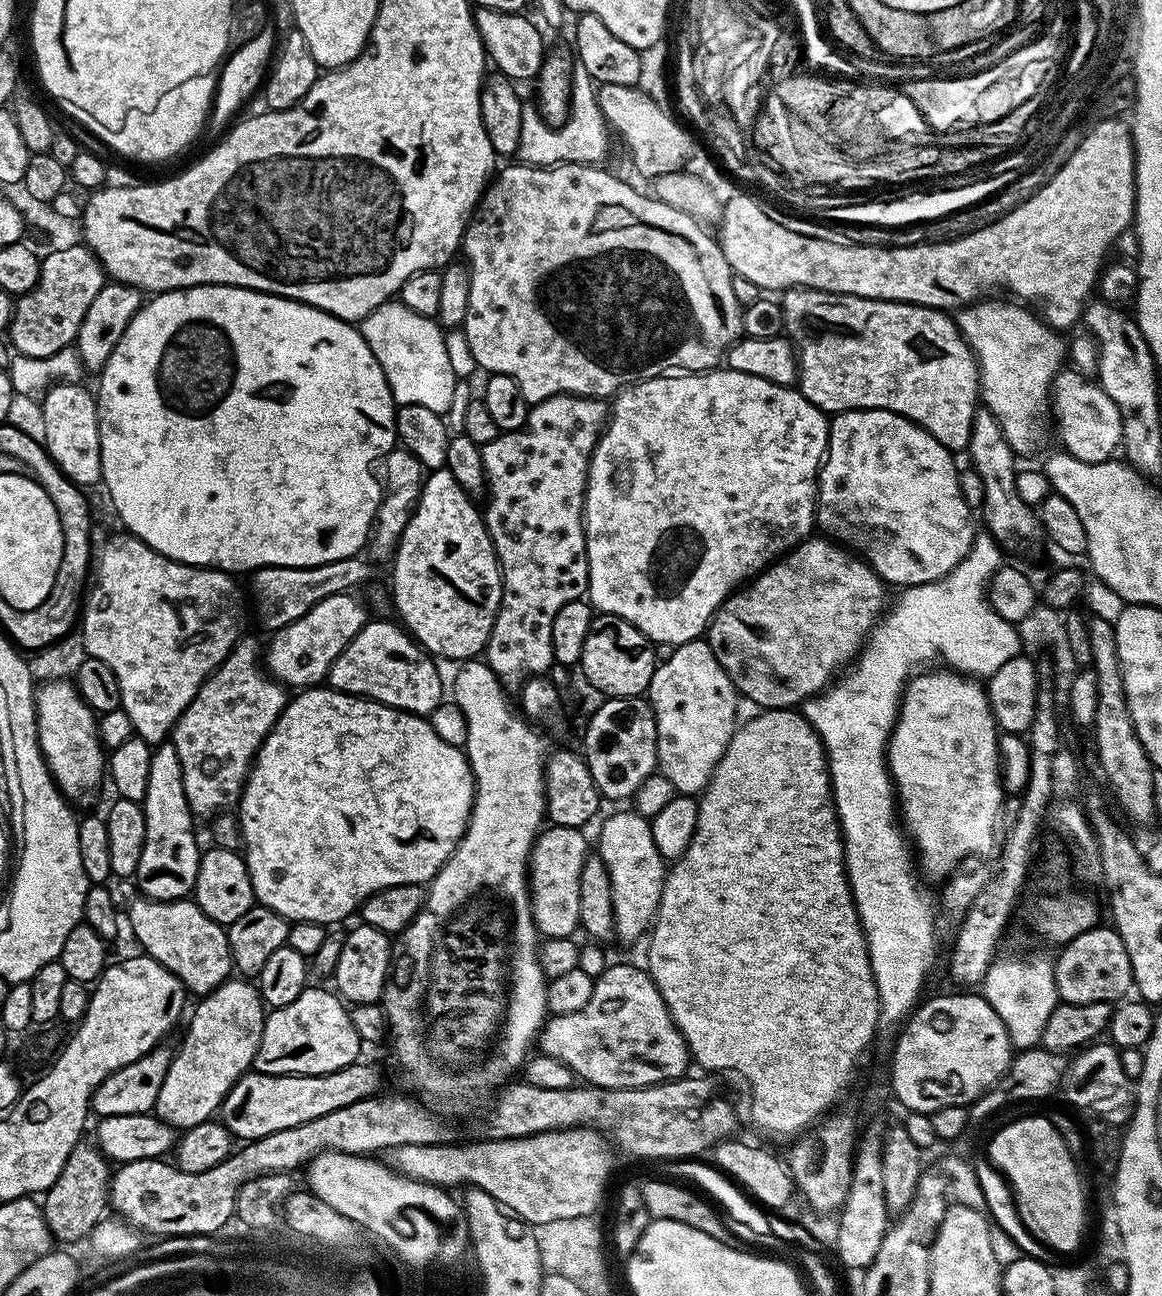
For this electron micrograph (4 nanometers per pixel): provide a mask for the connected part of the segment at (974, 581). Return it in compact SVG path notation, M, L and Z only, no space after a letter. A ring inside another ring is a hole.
M977 535L966 558L962 558L962 562L958 562L958 566L954 566L950 574L933 584L905 587L901 591L904 593L897 598L896 605L893 608L891 605L877 620L876 627L864 641L859 656L852 661L847 671L819 696L811 696L802 705L805 718L820 735L824 752L828 756L832 802L836 806L836 817L840 819L840 834L844 842L844 871L848 874L852 900L860 913L860 922L864 925L868 956L872 960L872 973L880 999L878 1040L888 1045L895 1041L898 1025L917 1007L921 999L920 991L924 988L928 967L936 956L938 912L934 907L934 896L932 900L931 894L920 885L921 877L917 875L913 849L898 823L898 801L892 775L888 773L886 741L896 725L905 687L916 670L912 668L926 663L927 660L940 659L945 660L948 663L945 665L953 672L987 678L994 674L994 670L998 670L998 666L1003 666L1010 658L1021 655L1022 645L1017 625L998 615L988 600L988 583L1002 566L1000 552L1002 553L1001 545L992 536Z

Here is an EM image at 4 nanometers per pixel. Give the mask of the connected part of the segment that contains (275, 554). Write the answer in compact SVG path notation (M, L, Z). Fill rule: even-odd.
M199 284L193 288L175 288L172 292L162 292L151 297L137 310L136 316L126 326L118 346L114 346L114 354L106 362L103 372L99 373L100 392L96 396L96 413L100 427L100 474L103 487L108 487L108 496L112 499L112 508L120 515L125 529L137 536L142 544L158 550L158 554L168 556L183 564L195 564L198 568L219 568L221 572L237 574L251 573L255 569L266 567L316 568L320 564L338 562L357 555L369 542L373 530L373 521L380 506L382 487L376 479L374 465L384 455L397 447L396 411L397 403L392 399L392 391L386 382L386 374L374 358L370 346L364 341L364 335L359 327L353 326L347 320L326 314L322 310L312 308L309 304L299 304L297 300L287 300L284 296L272 296L269 292L256 292L252 288L235 288L229 284Z

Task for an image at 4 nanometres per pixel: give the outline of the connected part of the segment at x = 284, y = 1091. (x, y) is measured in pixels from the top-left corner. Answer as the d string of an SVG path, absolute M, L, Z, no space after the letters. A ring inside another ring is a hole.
M357 1062L342 1070L327 1072L321 1076L275 1076L255 1070L244 1073L226 1094L218 1113L225 1128L237 1141L257 1140L274 1130L290 1130L290 1126L302 1126L310 1118L322 1118L330 1110L342 1110L350 1102L377 1095L380 1076L372 1064Z

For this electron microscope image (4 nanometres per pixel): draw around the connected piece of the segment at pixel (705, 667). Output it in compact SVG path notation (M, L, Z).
M707 639L691 640L685 644L675 645L668 657L661 659L656 665L652 681L646 693L646 699L654 710L656 729L658 730L658 770L676 787L677 793L703 793L708 787L708 779L718 766L726 746L732 740L738 727L736 720L736 700L738 693L732 680L722 670L718 658L714 658L714 650L710 650Z

